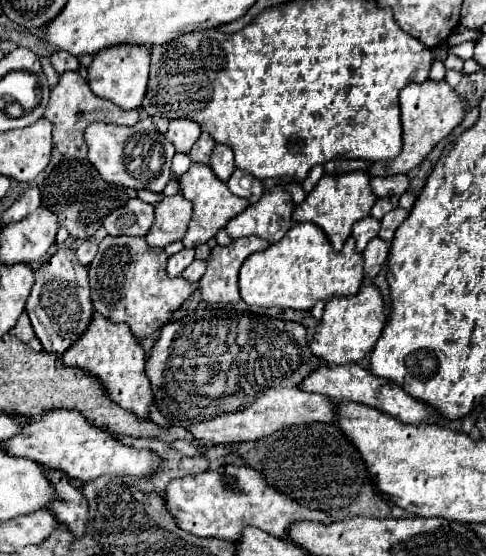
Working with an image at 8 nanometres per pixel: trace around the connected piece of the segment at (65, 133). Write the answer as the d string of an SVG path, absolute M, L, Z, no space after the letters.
M77 71L65 73L59 77L57 85L51 89L51 97L49 97L49 105L43 113L43 117L47 121L53 123L53 145L71 159L85 159L87 157L87 145L83 141L83 133L87 129L87 125L103 121L103 123L115 123L115 125L135 125L139 121L139 111L123 111L119 109L115 103L105 101L101 97L97 97L89 85L85 83L85 79L81 79L81 75Z

